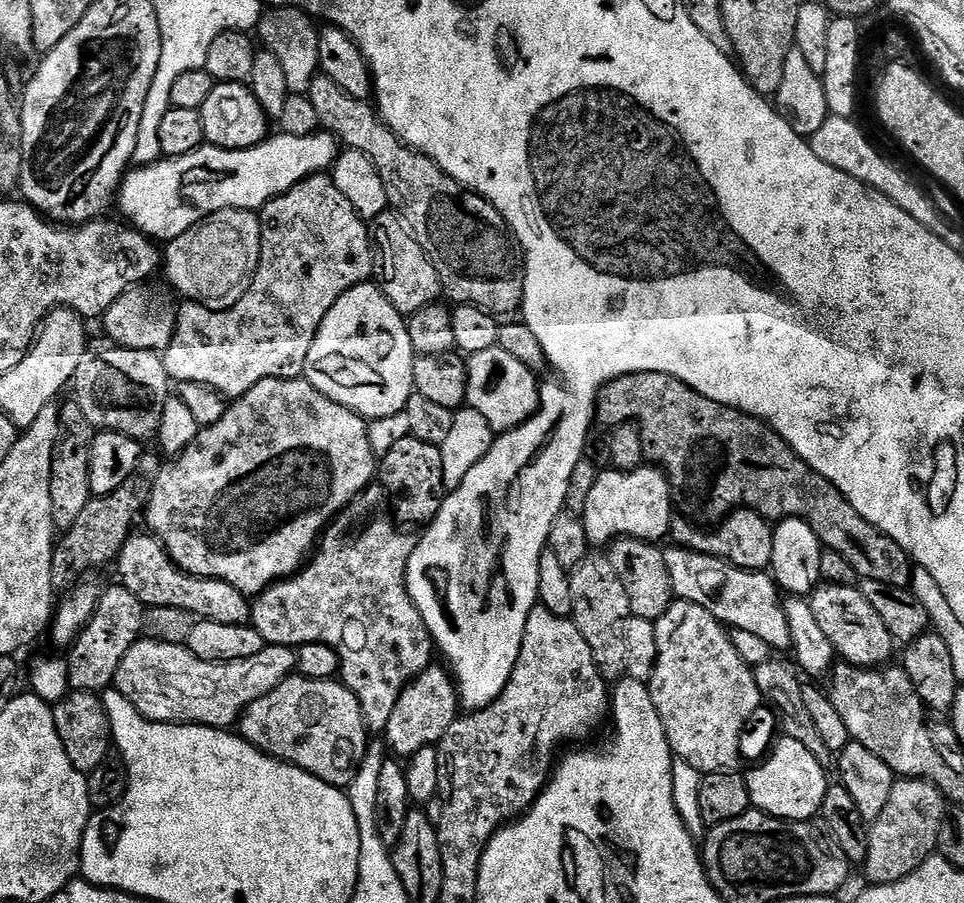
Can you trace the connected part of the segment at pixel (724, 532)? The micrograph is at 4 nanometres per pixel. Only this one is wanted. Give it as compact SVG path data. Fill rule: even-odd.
M737 508L711 530L693 526L688 517L676 514L672 517L670 540L672 540L673 545L687 546L693 552L717 556L719 560L725 560L727 564L732 564L735 568L750 570L751 572L763 572L771 569L772 566L772 555L774 554L772 529L773 525L770 521L749 508Z

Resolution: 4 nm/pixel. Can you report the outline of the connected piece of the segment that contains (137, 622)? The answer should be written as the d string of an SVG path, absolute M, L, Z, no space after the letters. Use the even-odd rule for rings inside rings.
M123 586L115 587L105 587L101 591L96 612L67 653L68 687L73 692L100 694L111 689L118 674L118 666L122 666L122 658L126 658L130 646L134 646L141 639L146 606L138 598L134 598L130 590Z

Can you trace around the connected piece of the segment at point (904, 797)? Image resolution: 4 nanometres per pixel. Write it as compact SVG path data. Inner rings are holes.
M897 779L882 814L871 821L868 830L868 849L862 865L867 883L893 884L914 874L936 852L938 830L942 830L945 815L944 795L928 780Z

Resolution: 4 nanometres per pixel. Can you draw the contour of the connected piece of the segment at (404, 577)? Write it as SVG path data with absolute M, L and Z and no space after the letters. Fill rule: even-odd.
M369 486L324 529L314 555L296 575L271 584L251 601L250 624L262 634L265 645L281 644L283 648L295 649L302 644L325 644L333 648L340 660L339 679L358 698L364 722L372 734L387 729L402 690L434 660L432 635L408 593L408 563L417 542L417 537L408 532L411 531L394 523L384 489Z

